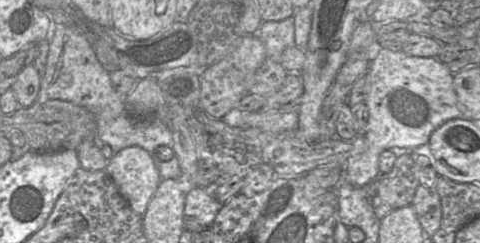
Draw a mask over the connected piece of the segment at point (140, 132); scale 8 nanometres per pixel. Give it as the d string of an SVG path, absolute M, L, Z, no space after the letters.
M55 25L50 40L45 72L36 101L42 103L52 99L68 101L88 109L96 120L96 136L103 144L110 146L114 153L131 146L141 147L152 156L161 180L178 180L182 175L175 152L169 161L161 161L156 155L160 146L173 148L171 129L157 117L149 120L131 118L124 98L112 86L110 73L103 68L89 41L75 25Z

